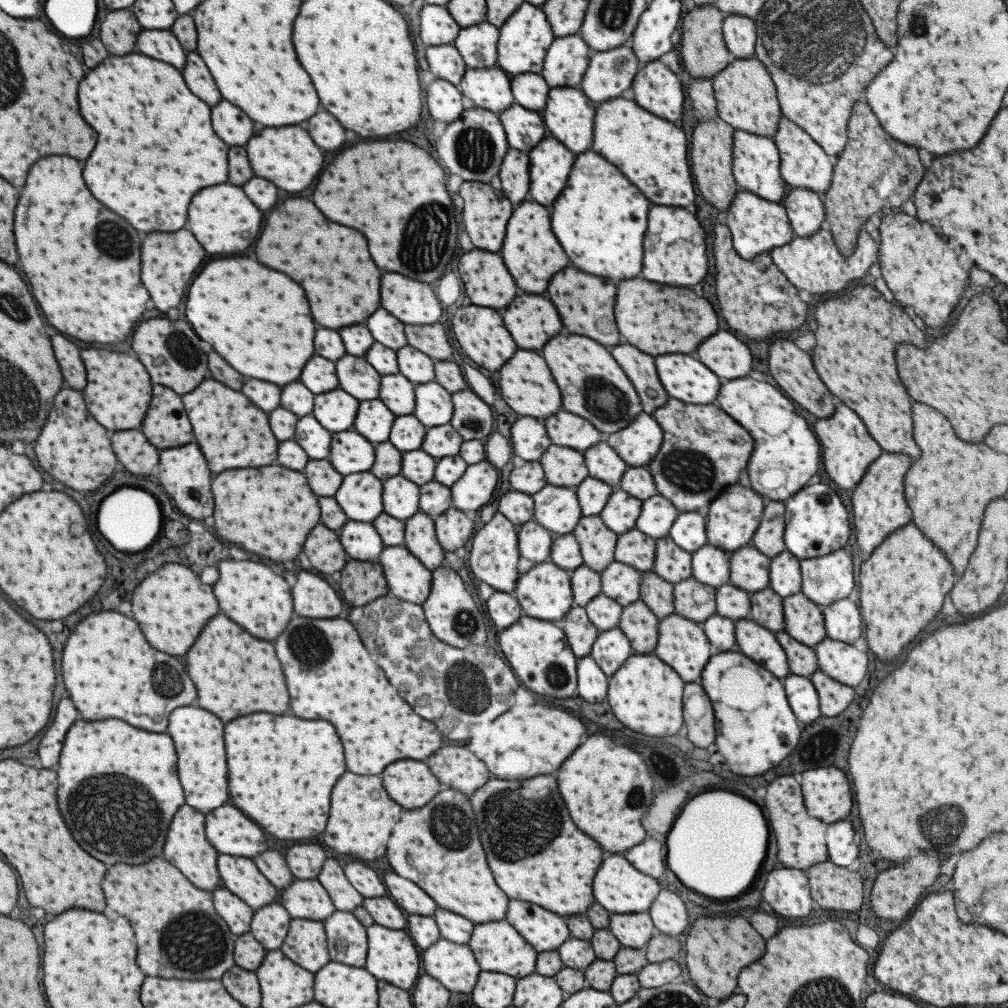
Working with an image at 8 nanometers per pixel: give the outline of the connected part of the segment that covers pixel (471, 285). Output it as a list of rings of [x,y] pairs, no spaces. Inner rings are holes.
[[[469,250],[459,258],[457,268],[463,282],[463,292],[475,306],[505,308],[517,292],[497,254]]]

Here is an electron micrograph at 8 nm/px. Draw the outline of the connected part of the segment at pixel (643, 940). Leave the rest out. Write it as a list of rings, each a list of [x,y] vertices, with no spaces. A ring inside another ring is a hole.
[[[647,912],[611,914],[607,930],[627,948],[643,949],[656,933]]]

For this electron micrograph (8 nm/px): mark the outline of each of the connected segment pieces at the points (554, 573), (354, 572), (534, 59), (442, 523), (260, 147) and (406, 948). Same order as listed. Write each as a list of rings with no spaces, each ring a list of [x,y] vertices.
[[[549,560],[535,563],[527,572],[521,573],[517,584],[515,584],[513,596],[527,616],[552,623],[559,623],[565,613],[573,606],[569,573],[557,568]]]
[[[348,558],[340,570],[339,592],[353,606],[363,606],[388,592],[378,560],[358,561]]]
[[[523,1],[498,29],[495,66],[509,75],[540,74],[547,47],[555,37],[541,8]]]
[[[451,506],[433,517],[434,533],[437,542],[449,557],[449,552],[463,546],[474,533],[472,514]]]
[[[285,126],[285,128],[261,128],[253,134],[245,146],[247,158],[251,162],[253,174],[273,182],[277,188],[287,192],[299,192],[307,188],[323,166],[321,150],[311,142],[309,134],[299,126]]]
[[[371,925],[366,928],[366,959],[363,968],[377,980],[385,980],[397,988],[412,988],[421,975],[420,953],[408,934],[401,930],[387,930],[383,926]]]

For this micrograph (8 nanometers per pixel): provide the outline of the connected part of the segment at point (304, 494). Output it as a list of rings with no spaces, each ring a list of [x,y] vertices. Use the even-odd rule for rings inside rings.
[[[281,466],[225,470],[211,482],[211,492],[215,500],[215,508],[213,508],[215,534],[233,544],[239,544],[249,552],[261,554],[271,560],[293,560],[301,552],[301,546],[309,530],[319,522],[317,498],[311,494],[305,476],[293,470],[285,470]]]

